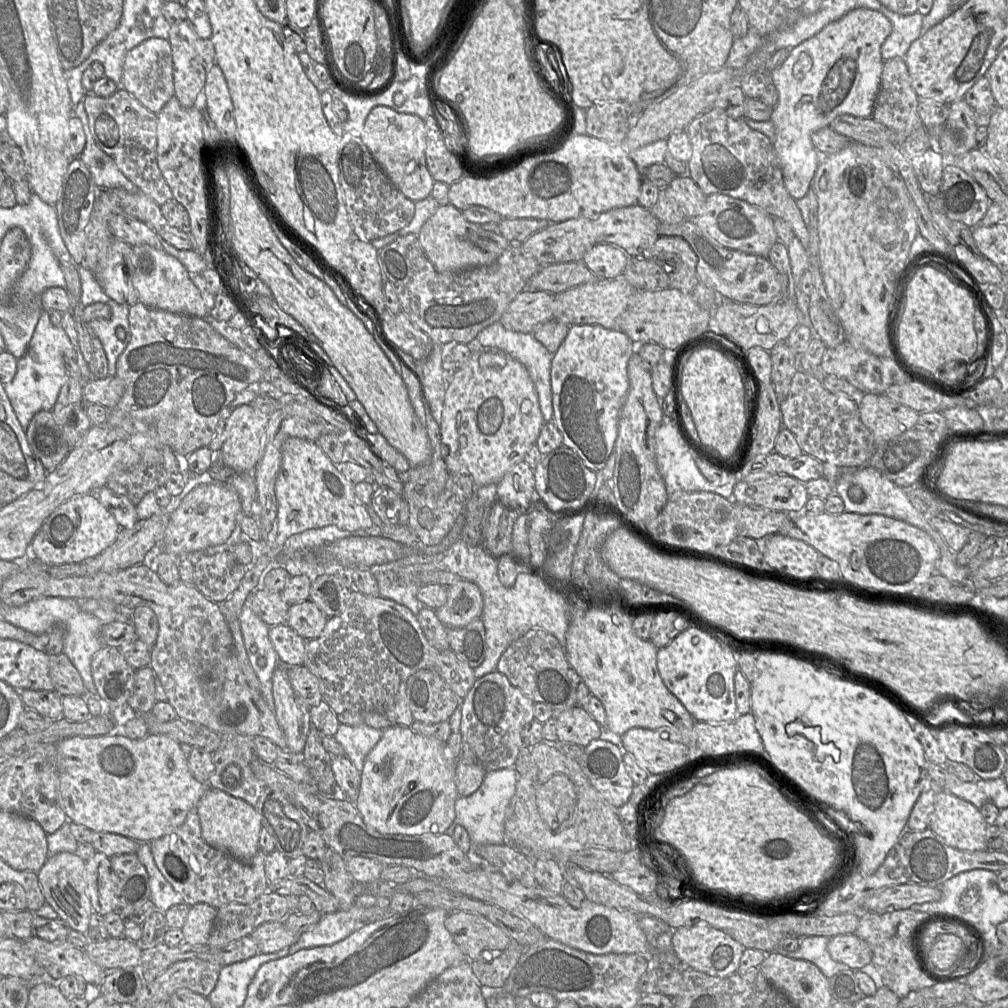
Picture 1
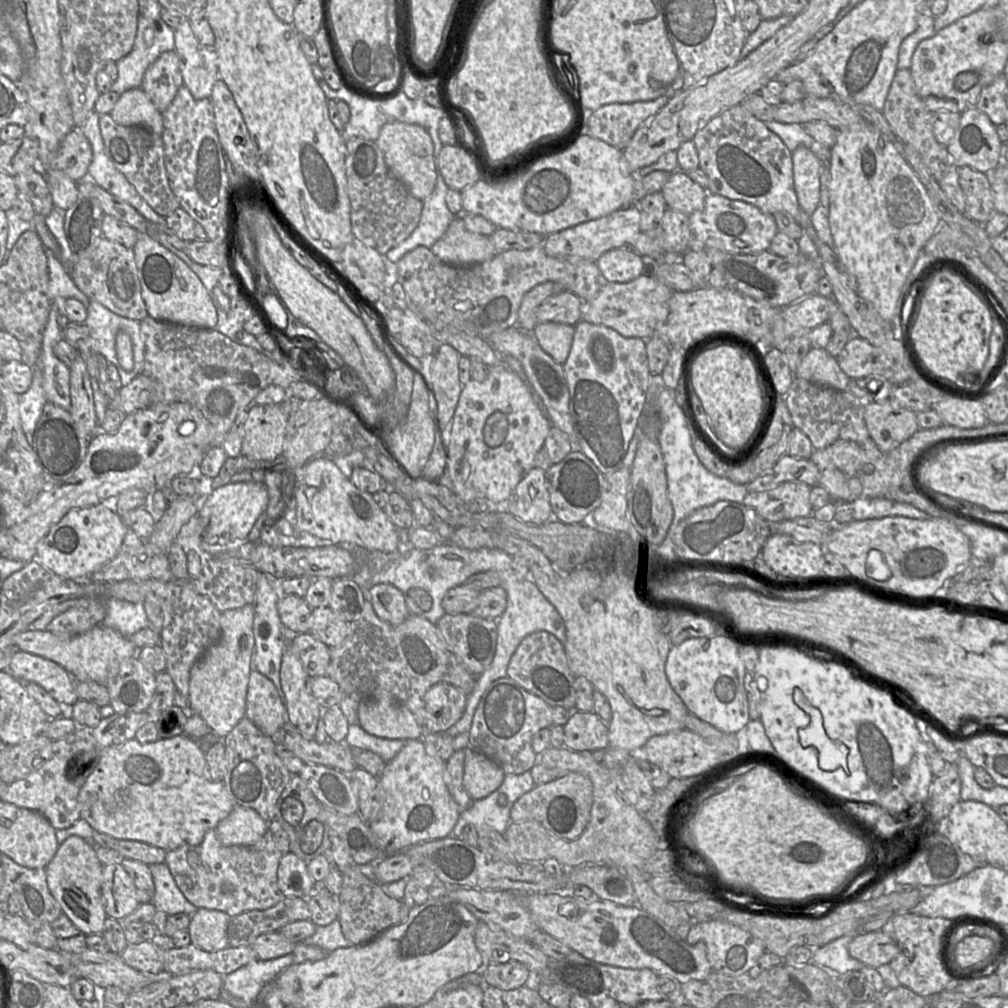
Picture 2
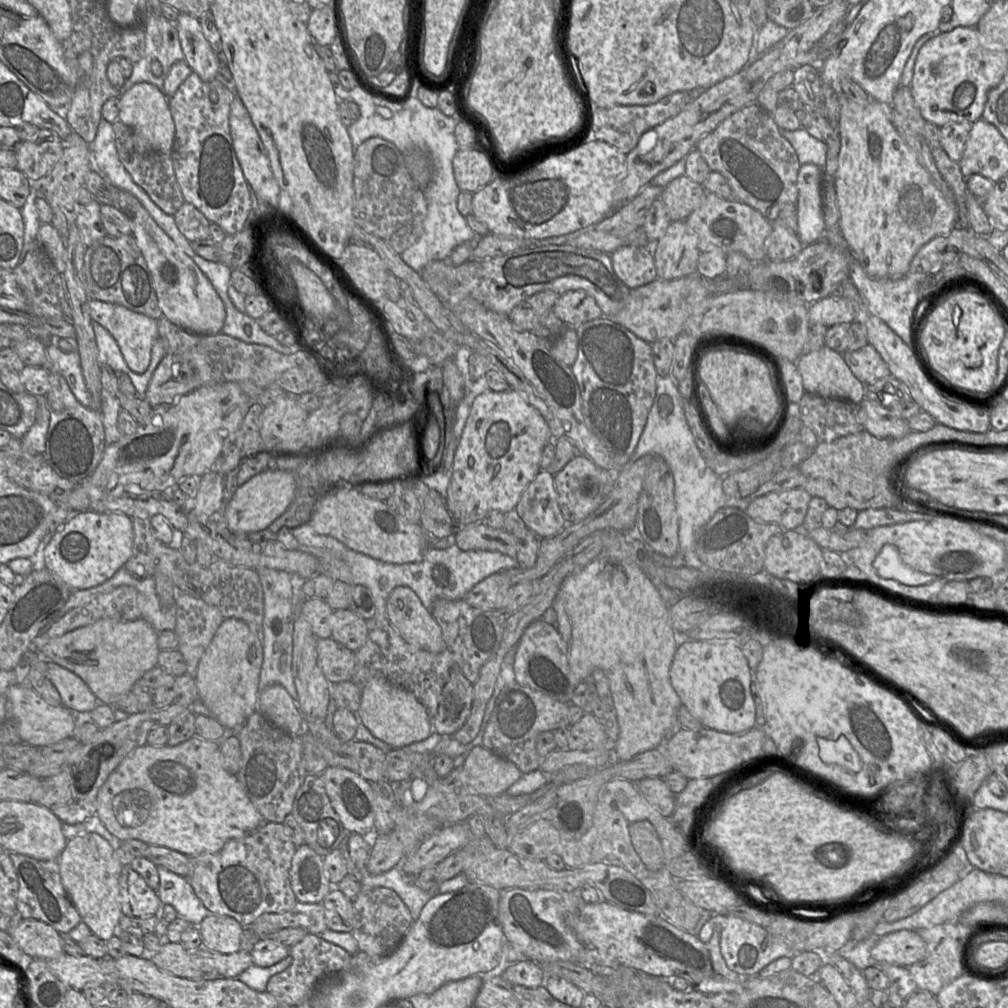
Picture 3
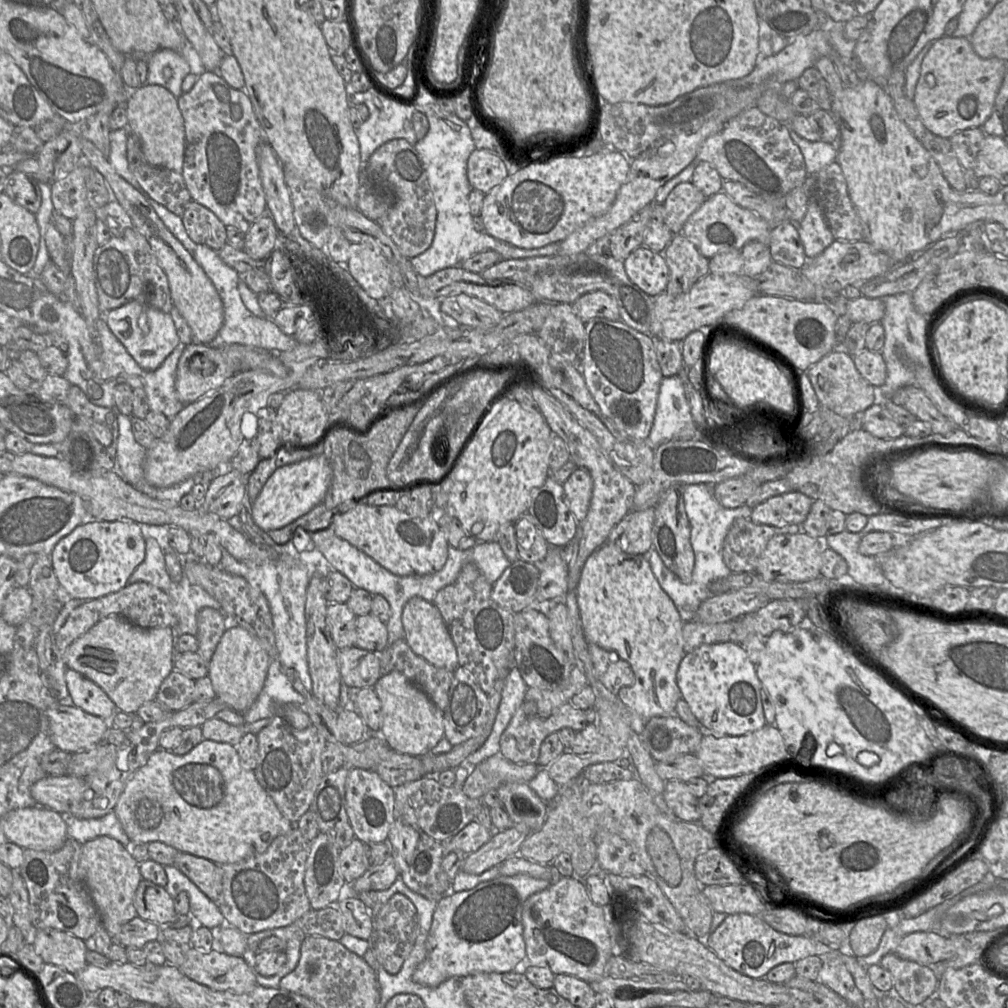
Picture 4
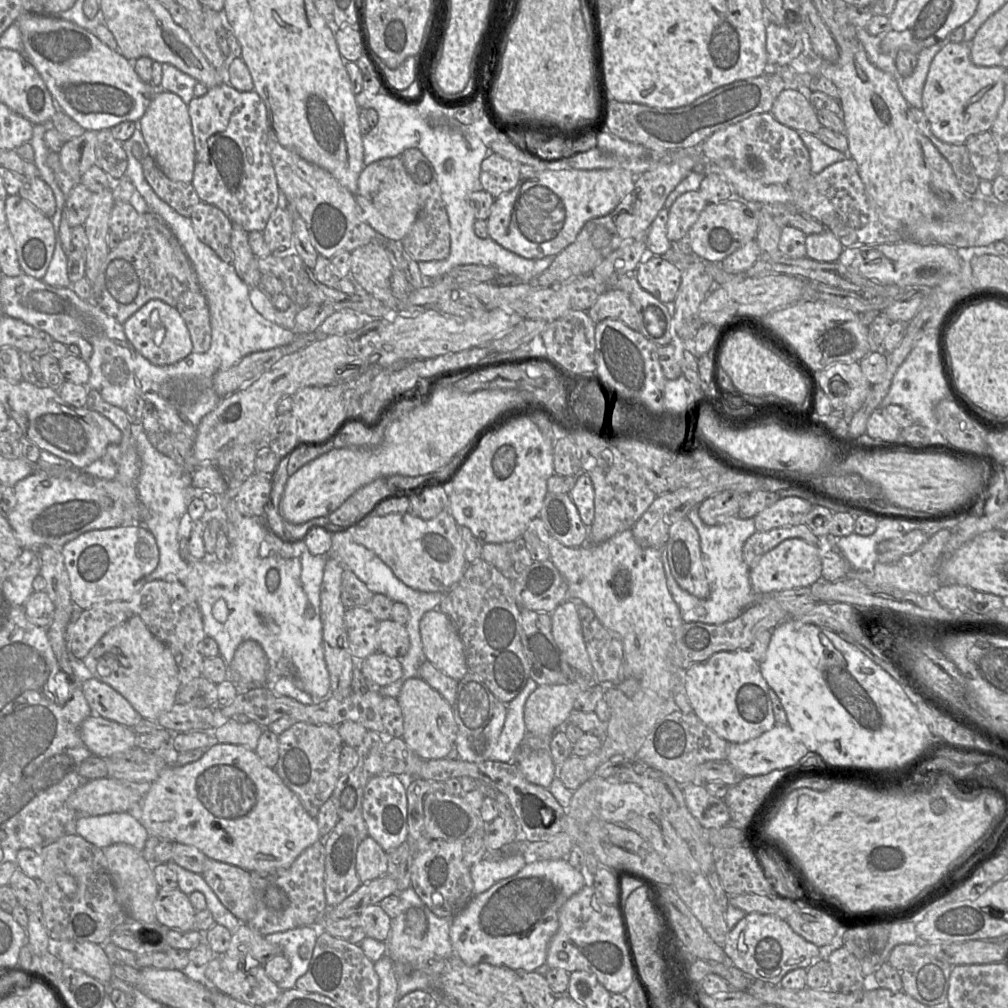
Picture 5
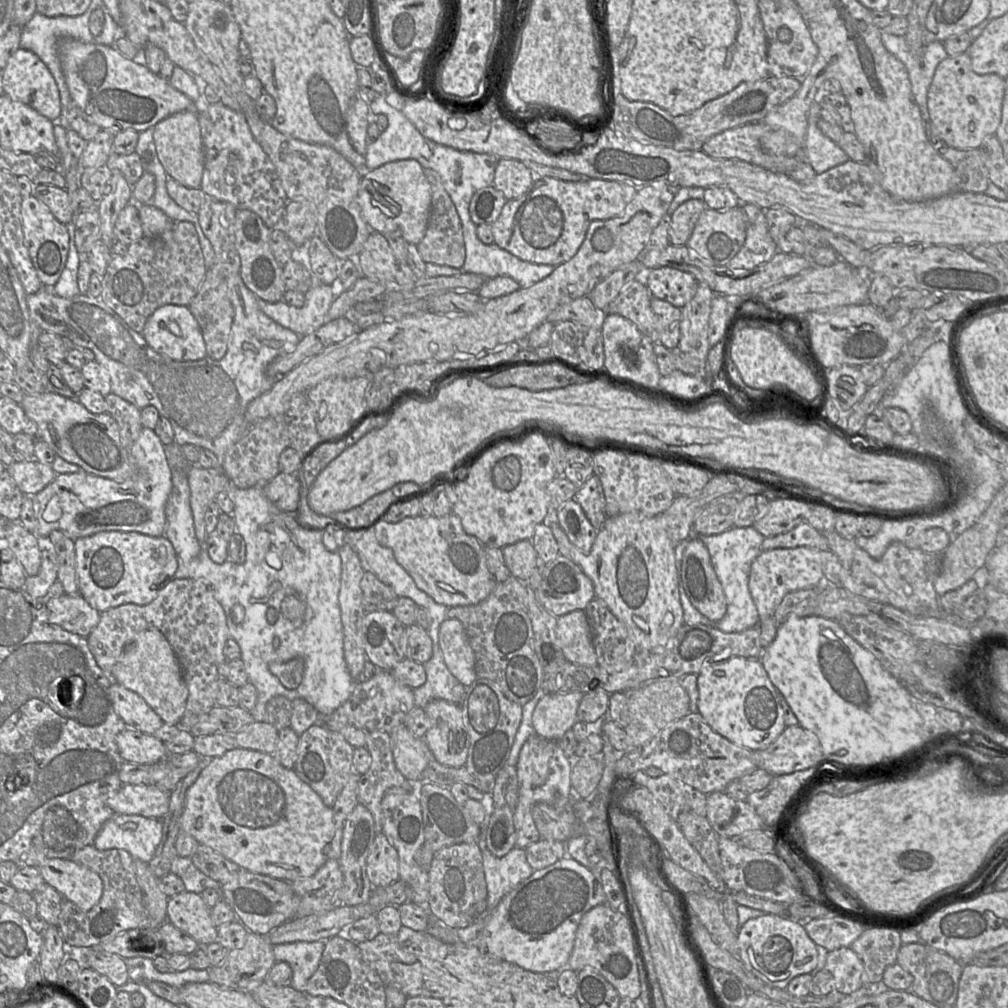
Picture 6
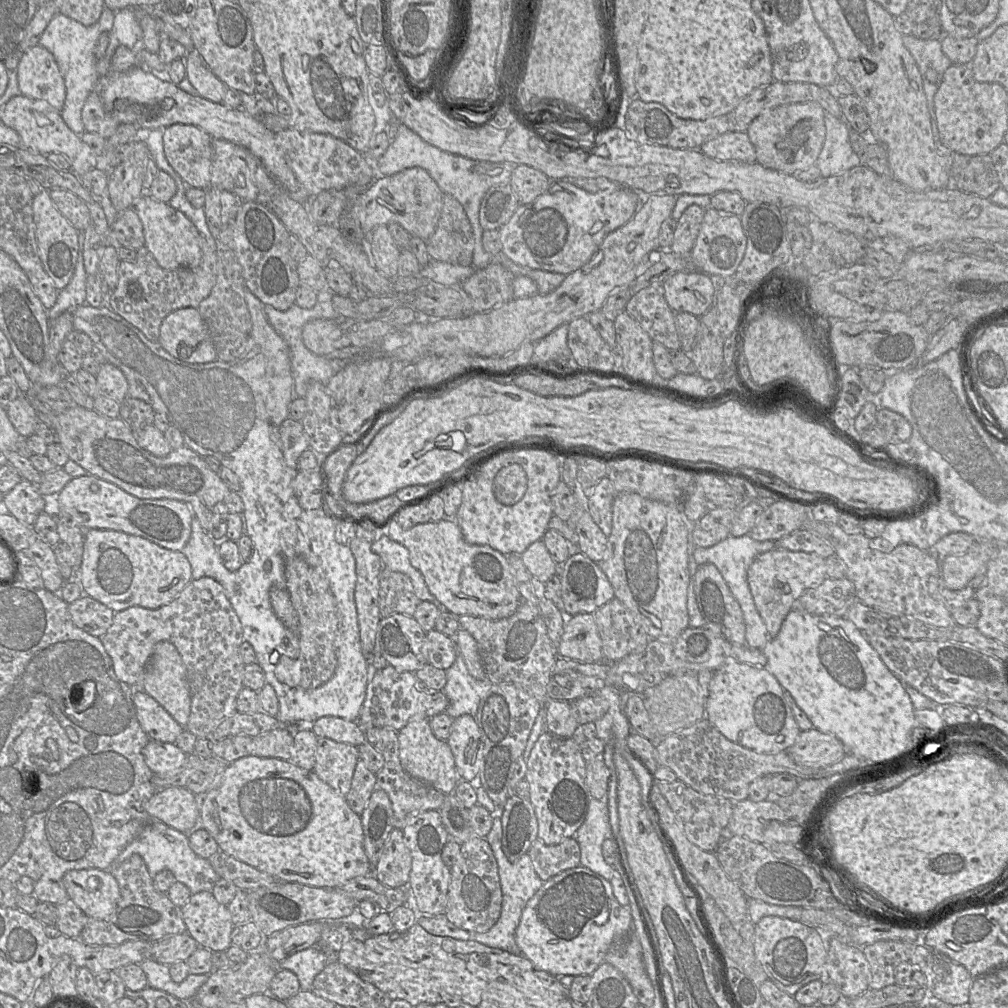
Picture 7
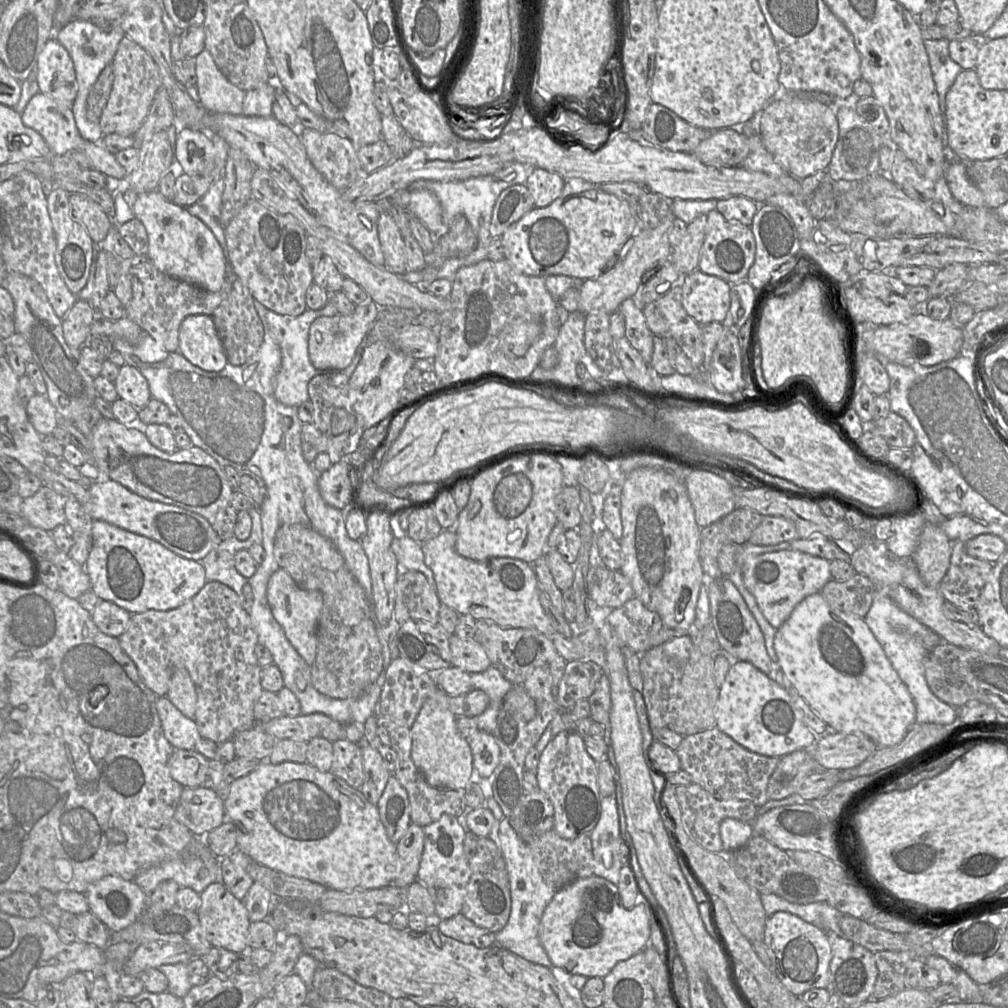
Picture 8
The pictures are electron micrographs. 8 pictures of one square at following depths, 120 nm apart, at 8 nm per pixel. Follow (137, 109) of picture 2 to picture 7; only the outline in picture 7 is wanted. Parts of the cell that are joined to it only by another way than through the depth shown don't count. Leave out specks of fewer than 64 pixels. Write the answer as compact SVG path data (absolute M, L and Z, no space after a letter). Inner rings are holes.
M174 124L164 129L165 157L188 187L211 188L213 138L199 127Z

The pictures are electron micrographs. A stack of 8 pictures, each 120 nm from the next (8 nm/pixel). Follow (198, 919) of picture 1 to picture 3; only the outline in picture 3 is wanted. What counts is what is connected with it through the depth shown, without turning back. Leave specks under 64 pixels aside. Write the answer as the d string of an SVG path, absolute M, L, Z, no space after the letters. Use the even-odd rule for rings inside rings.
M210 913L197 926L202 945L209 950L231 954L241 950L244 927L227 915Z

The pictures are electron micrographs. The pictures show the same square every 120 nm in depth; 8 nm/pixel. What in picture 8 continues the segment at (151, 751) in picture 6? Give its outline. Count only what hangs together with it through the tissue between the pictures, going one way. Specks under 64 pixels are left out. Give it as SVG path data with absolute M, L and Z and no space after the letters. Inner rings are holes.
M174 749L168 761L171 777L183 787L200 787L208 780L210 760L194 750Z

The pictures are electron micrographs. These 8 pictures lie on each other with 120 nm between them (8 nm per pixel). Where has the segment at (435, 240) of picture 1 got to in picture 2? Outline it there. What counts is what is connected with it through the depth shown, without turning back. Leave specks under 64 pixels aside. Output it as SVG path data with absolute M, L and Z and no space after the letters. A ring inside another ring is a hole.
M455 216L445 234L432 246L431 251L443 262L453 266L470 266L491 259L497 254L489 236L469 231L461 218Z

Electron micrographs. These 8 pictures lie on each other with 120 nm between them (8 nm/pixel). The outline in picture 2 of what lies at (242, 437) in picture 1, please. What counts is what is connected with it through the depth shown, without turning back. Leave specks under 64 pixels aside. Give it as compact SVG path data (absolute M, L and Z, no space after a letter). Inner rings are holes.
M279 404L252 406L244 423L241 455L263 461L282 457L287 422Z

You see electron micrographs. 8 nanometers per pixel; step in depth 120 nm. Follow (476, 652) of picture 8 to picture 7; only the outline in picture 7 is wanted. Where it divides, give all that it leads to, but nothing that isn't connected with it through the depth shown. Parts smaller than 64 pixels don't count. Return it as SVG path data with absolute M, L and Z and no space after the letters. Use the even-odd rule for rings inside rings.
M431 629L427 631L424 640L422 640L420 655L417 656L424 663L446 670L452 666L458 655L453 638L436 629Z

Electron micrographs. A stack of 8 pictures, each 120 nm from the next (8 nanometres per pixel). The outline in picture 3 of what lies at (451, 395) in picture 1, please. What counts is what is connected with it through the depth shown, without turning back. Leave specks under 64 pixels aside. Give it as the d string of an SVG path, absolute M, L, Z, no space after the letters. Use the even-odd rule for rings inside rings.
M512 388L503 392L489 389L477 395L456 445L453 473L446 492L445 502L456 524L479 523L492 510L504 513L515 510L523 491L541 471L541 455L551 440L550 429L542 415L518 391Z

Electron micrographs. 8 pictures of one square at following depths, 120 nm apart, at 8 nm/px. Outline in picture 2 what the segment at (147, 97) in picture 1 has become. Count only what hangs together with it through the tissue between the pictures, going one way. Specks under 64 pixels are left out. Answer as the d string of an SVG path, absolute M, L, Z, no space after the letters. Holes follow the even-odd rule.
M170 50L163 52L147 68L140 87L157 110L163 113L182 85L178 54L175 50Z

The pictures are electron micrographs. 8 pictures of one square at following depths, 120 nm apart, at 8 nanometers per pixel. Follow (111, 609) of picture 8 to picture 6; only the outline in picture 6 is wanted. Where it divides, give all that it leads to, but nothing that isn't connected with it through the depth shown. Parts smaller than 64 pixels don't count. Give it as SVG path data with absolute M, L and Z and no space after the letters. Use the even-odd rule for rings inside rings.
M78 592L50 598L45 605L51 623L79 636L89 636L100 621L100 612L92 608Z

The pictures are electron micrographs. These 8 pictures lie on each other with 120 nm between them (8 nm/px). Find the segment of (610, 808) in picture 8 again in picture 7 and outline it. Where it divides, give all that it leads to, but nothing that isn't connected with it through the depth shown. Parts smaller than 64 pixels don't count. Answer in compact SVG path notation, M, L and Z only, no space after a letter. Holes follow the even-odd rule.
M593 799L585 821L573 838L580 847L580 865L609 882L615 875L619 875L617 869L609 865L602 854L603 842L612 837L607 801Z

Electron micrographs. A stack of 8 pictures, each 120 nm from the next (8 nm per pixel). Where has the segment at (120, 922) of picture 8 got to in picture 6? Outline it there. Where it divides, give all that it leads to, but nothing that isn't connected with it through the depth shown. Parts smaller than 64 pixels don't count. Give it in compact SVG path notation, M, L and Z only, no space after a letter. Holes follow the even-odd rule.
M49 859L38 870L47 885L81 910L90 910L102 896L103 883L99 875L71 859Z

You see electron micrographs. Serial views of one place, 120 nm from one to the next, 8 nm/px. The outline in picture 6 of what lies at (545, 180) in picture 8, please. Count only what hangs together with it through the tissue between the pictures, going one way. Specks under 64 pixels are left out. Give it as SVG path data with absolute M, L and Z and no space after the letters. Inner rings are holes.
M512 158L499 159L493 186L502 191L507 200L521 197L532 187L534 181L534 174L522 161Z

